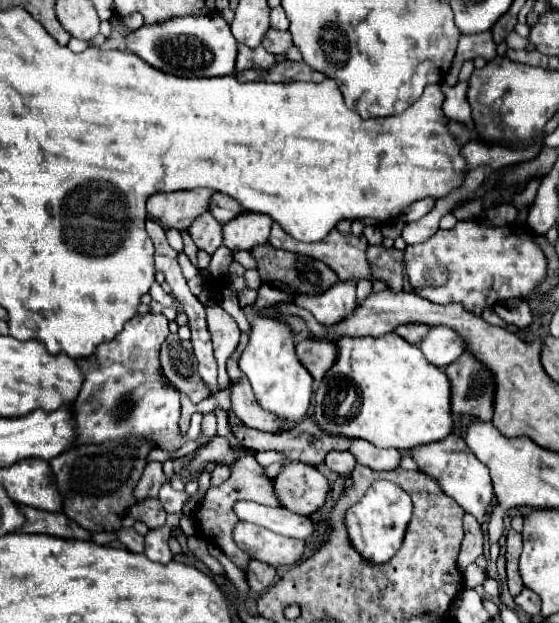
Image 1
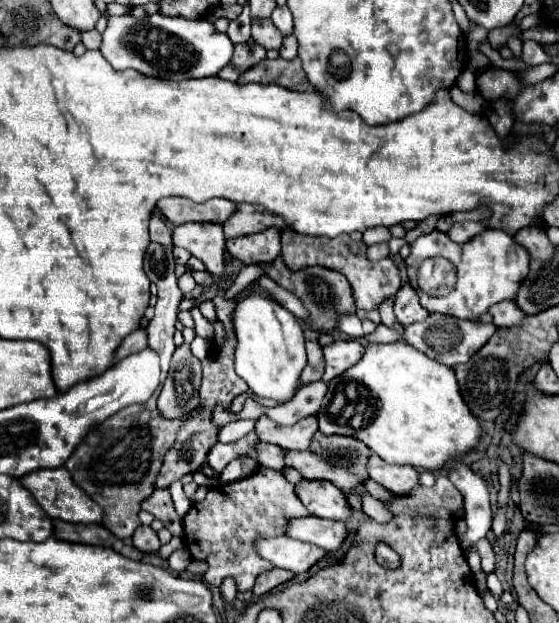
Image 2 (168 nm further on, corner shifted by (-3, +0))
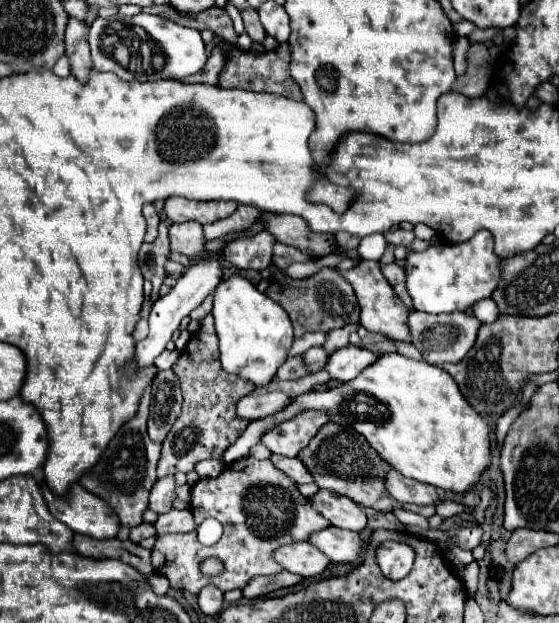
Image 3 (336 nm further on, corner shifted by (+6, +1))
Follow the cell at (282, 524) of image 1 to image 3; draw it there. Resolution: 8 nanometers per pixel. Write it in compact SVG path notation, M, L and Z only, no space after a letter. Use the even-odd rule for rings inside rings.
M336 526L312 534L310 542L336 564L354 564L362 550L362 538L358 532Z

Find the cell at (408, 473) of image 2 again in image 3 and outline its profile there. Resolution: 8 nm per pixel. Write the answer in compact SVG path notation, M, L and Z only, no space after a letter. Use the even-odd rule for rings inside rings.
M396 470L388 472L386 488L388 488L388 494L396 498L398 502L408 502L408 504L418 504L418 506L426 506L426 504L436 506L436 502L440 500L438 490L434 486L410 480Z

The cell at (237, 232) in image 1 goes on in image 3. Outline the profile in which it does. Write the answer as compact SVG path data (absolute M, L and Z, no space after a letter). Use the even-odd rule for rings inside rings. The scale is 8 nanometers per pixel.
M258 232L244 240L234 240L224 248L224 260L242 270L264 270L272 264L272 246L276 244L270 232Z

